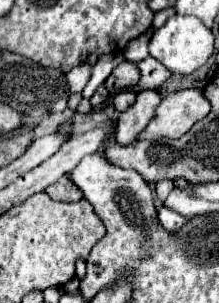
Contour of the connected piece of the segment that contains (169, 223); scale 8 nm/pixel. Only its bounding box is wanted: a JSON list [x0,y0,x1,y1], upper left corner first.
[158,207,186,231]

